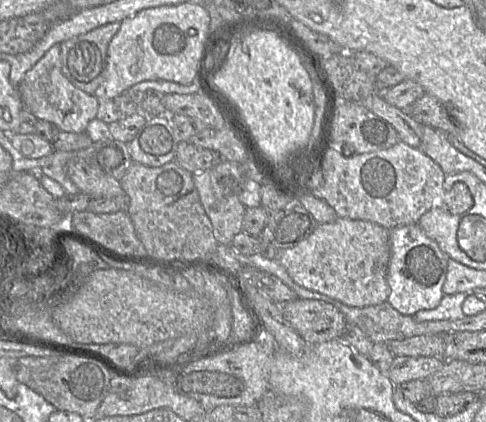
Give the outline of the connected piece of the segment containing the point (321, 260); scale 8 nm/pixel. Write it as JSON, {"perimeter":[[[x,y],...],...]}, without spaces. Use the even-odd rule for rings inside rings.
{"perimeter":[[[347,218],[319,224],[309,237],[292,248],[282,250],[280,258],[297,284],[355,308],[387,301],[389,261],[389,230],[370,221]]]}

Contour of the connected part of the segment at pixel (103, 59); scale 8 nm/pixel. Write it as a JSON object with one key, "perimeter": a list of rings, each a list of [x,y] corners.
{"perimeter":[[[120,22],[97,27],[60,43],[62,72],[77,88],[94,94],[105,78],[108,46]]]}

